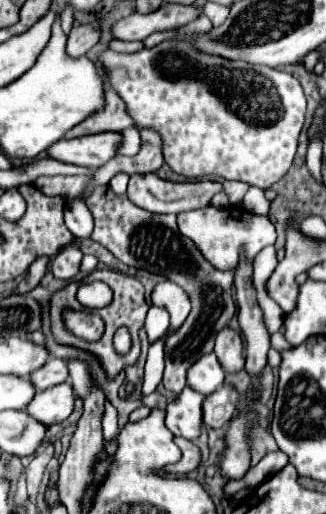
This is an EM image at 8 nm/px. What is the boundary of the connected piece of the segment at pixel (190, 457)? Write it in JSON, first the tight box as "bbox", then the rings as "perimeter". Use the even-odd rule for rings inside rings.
{"bbox":[164,438,200,476],"perimeter":[[[174,438],[176,446],[182,450],[182,460],[176,464],[170,464],[164,468],[166,474],[176,474],[176,476],[186,476],[188,472],[196,470],[200,464],[200,450],[194,442],[186,440],[186,438]]]}

